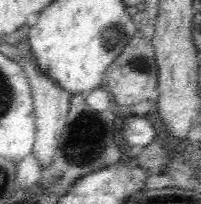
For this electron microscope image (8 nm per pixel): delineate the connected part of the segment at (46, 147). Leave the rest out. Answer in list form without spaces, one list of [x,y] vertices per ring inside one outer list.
[[[21,42],[18,45],[25,47],[25,58],[22,61],[22,65],[32,90],[34,113],[36,116],[36,137],[32,146],[32,155],[35,157],[35,160],[38,160],[40,170],[46,171],[47,168],[53,164],[55,152],[58,150],[59,138],[61,138],[61,134],[63,134],[66,120],[68,119],[68,112],[70,109],[69,98],[71,96],[70,94],[67,94],[66,90],[59,88],[51,79],[47,78],[44,74],[41,74],[38,71],[38,68],[33,65],[31,51],[29,51],[29,44]]]

